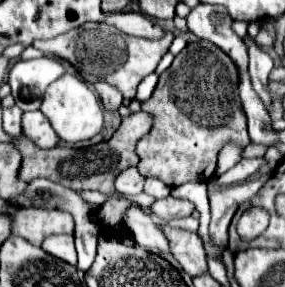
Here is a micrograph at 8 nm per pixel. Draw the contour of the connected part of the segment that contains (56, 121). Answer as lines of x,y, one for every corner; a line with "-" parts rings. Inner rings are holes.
67,73
67,75
61,75
55,83
51,83
43,95
41,111
49,119
55,133
67,143
87,141
103,129
103,105
99,97
89,89
89,85
77,75

